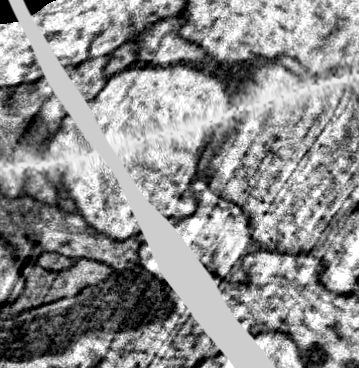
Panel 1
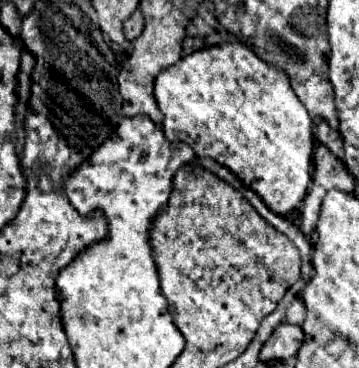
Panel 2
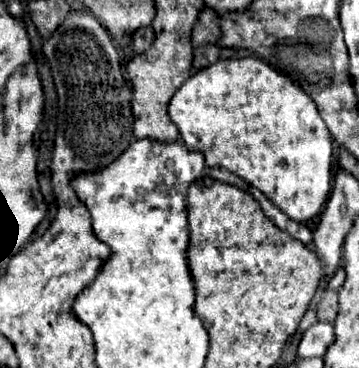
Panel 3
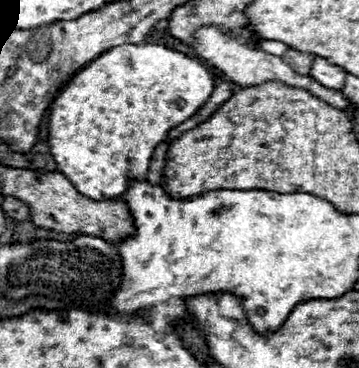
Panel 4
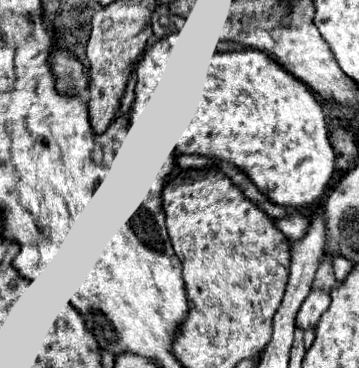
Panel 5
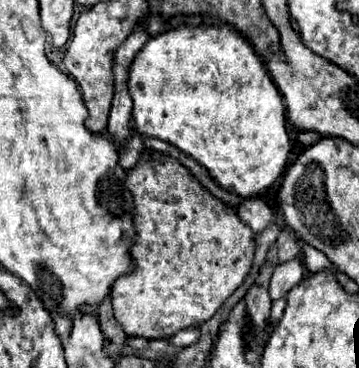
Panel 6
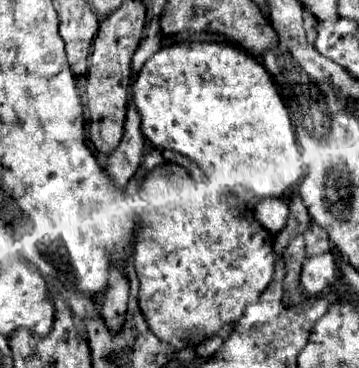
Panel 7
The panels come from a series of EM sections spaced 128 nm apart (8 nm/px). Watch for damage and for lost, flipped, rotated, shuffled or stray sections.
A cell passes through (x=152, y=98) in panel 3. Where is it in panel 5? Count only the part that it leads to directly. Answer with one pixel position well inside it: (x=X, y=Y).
(x=119, y=35)

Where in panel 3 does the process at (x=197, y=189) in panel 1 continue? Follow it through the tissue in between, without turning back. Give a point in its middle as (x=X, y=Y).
(x=151, y=345)

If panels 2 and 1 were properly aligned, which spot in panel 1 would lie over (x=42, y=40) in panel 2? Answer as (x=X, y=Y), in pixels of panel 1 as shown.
(x=78, y=353)

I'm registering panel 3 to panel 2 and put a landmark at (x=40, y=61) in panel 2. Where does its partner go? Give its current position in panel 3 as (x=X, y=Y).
(x=55, y=85)

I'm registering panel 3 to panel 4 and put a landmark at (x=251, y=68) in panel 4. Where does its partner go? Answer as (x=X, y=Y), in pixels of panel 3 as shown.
(x=319, y=251)

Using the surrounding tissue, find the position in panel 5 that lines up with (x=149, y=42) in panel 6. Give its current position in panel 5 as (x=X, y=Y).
(x=155, y=39)

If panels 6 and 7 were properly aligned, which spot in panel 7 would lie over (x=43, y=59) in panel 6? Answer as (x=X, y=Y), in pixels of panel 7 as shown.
(x=60, y=75)

